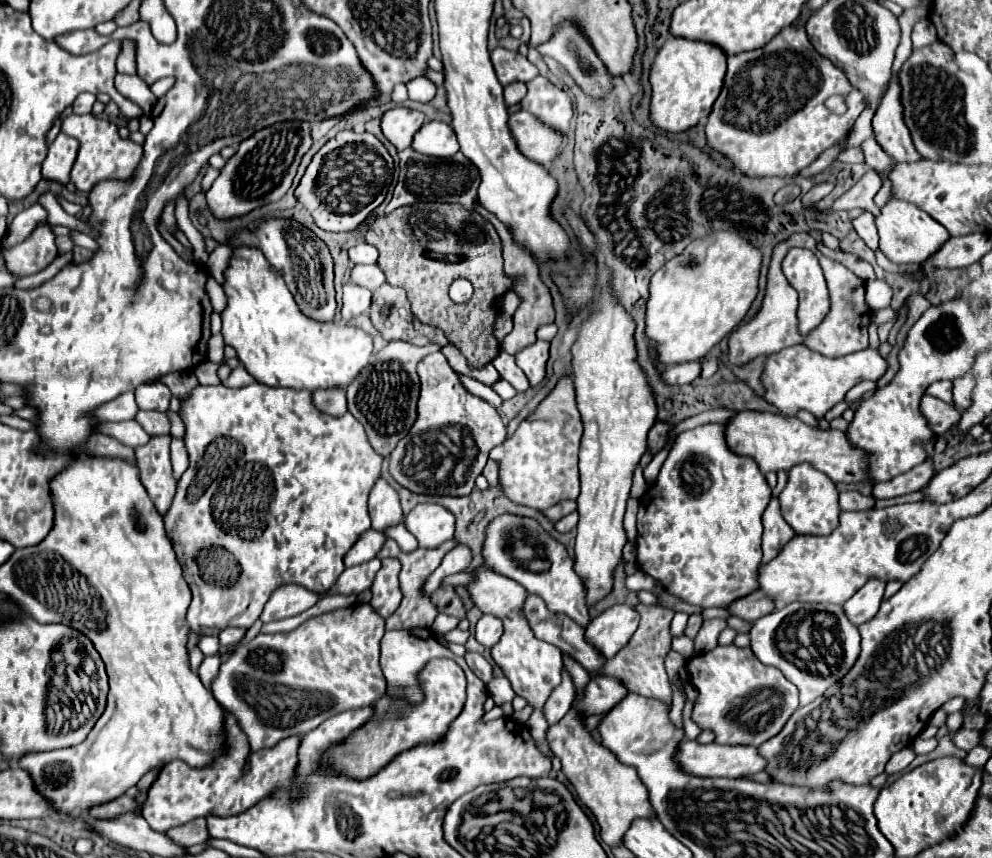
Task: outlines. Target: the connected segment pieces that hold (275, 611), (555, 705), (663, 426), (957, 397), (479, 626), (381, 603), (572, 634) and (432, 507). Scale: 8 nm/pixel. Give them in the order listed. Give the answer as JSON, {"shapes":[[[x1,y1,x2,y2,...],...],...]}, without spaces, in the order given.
{"shapes":[[[295,584,279,586,269,596,269,602,265,604,259,620,271,622,271,620,283,620,283,618,297,616,297,614,309,610,313,604,317,604,317,600,319,600,319,596,315,592,305,590,303,586,295,586]],[[564,667,561,670,561,675,561,684,553,690,543,706,543,715,549,724,557,724,564,717,575,697,571,677]],[[655,422,653,428,649,430,649,450,655,456,665,444,667,444,667,436,673,430,673,426,669,426,667,422]],[[973,372,963,374,961,378,953,380,953,402,959,410,967,410,971,406,971,394,975,388,975,376]],[[481,616,475,624,475,638,483,646,495,646,503,634,503,624,495,616]],[[393,558,381,560,381,570,377,572,377,576,373,580,371,606,379,614,383,614,383,618,391,616,397,610,399,602,401,602,399,580,397,580,399,570,401,570,399,560,393,560]],[[527,594,521,612,539,640,557,646,585,670,599,670,605,664,605,658,585,642,585,629,564,614,549,612,535,594]],[[417,504,407,516,405,516,407,530,419,540,421,548,437,548,439,544,447,542,455,534,455,518,449,510,445,510,441,504]]]}

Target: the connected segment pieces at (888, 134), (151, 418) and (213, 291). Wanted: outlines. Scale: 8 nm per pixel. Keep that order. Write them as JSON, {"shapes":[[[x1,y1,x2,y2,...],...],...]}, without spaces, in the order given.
{"shapes":[[[895,76,871,120,873,138,895,162,919,162,921,154,915,150,909,130,903,122,903,106,899,102,899,92,901,90]],[[137,412,137,422,151,434,151,436,157,436,157,434,169,434,169,428,171,428,171,420,167,414,163,412]],[[209,278,209,282,207,282,207,284,209,284,209,286,207,286,207,290,209,290,211,304,213,304,215,312,217,312,217,314,221,314,221,310,225,310,225,292,223,292,223,288,221,288,213,278]]]}

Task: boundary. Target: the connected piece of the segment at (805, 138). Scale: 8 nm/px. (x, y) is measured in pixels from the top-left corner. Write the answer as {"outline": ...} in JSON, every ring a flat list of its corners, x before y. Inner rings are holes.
{"outline":[[785,28,767,46,729,56,723,90,713,104,707,120,707,142,723,152,747,176,793,176,817,160,817,156,837,144,853,128,865,108,865,96,833,66,827,58,815,52,807,40,805,28]]}

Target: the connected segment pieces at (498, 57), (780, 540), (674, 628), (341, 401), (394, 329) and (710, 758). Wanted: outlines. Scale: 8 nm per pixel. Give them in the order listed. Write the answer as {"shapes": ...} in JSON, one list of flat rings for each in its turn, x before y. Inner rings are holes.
{"shapes":[[[495,48,491,52,491,62,493,62,497,78,503,86,507,86,511,82,531,82,533,78,539,76,539,70,519,52]],[[773,498,763,514,763,562,771,562,779,552,781,546,785,546,785,542,789,542,795,532,791,530,791,526,783,520,781,510,779,510,779,502,777,498]],[[675,614,673,616,673,620,671,620,671,634,673,636,681,636,683,634,683,630,685,630,685,626,687,626,687,614]],[[327,388,313,392,313,404,317,406,317,410,331,416,343,416,347,412,347,400,343,388]],[[383,284,373,292,371,322,385,340,405,340,415,346,425,346,429,342,441,346,449,344,447,336,439,328,417,322,411,314,405,290,391,284]],[[683,740,681,750,677,750,677,764,681,770,693,776,703,776,703,778,739,778,745,774,755,774,765,770,765,758,759,756,757,748,753,746,721,746,717,742,711,744,699,744,695,740]]]}

